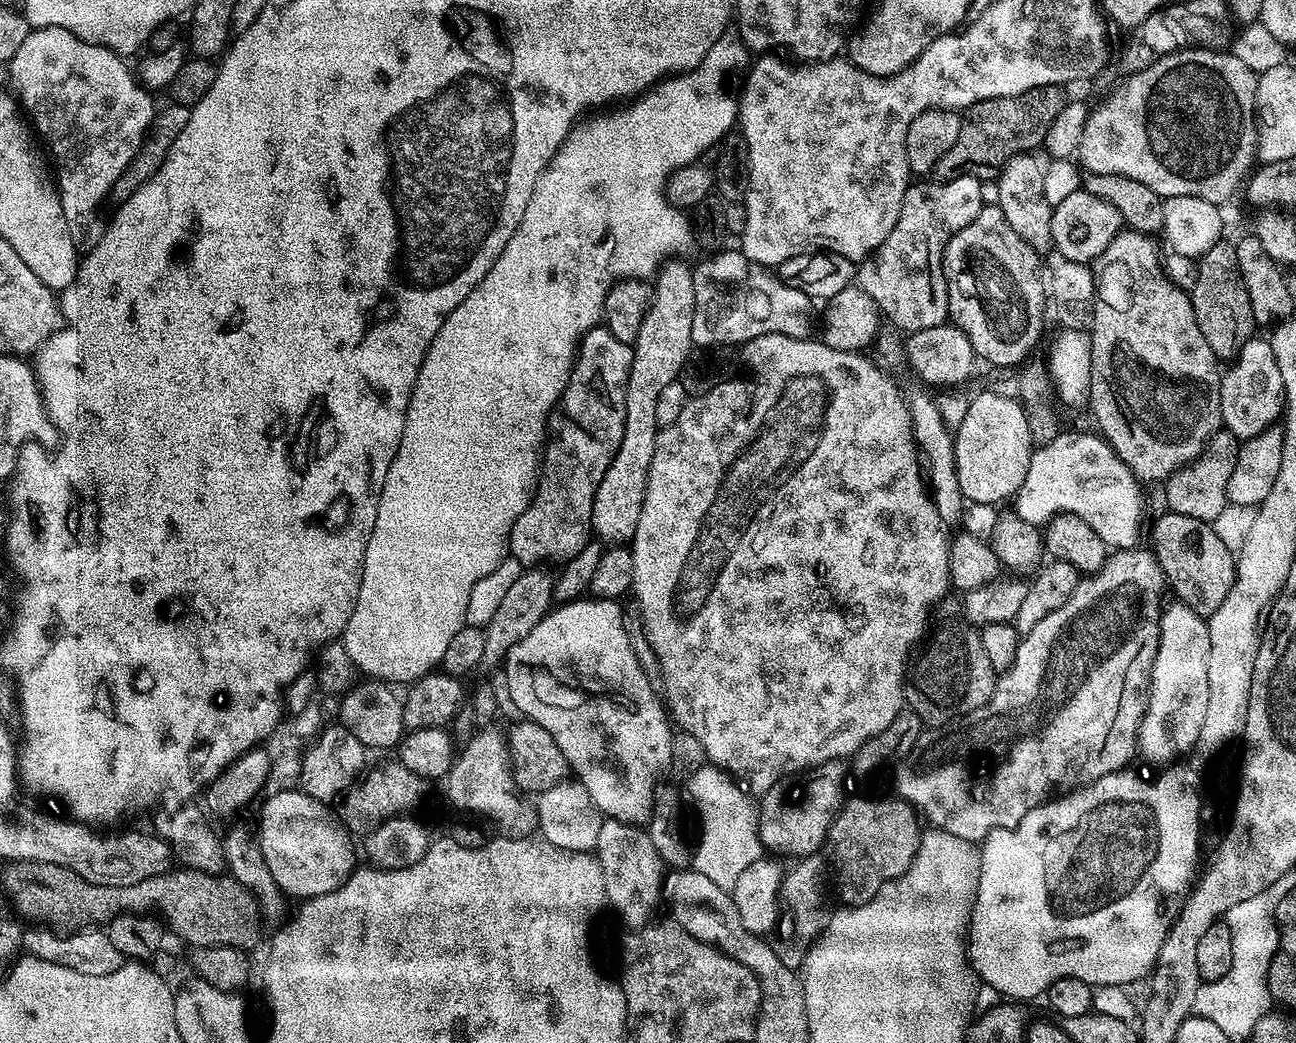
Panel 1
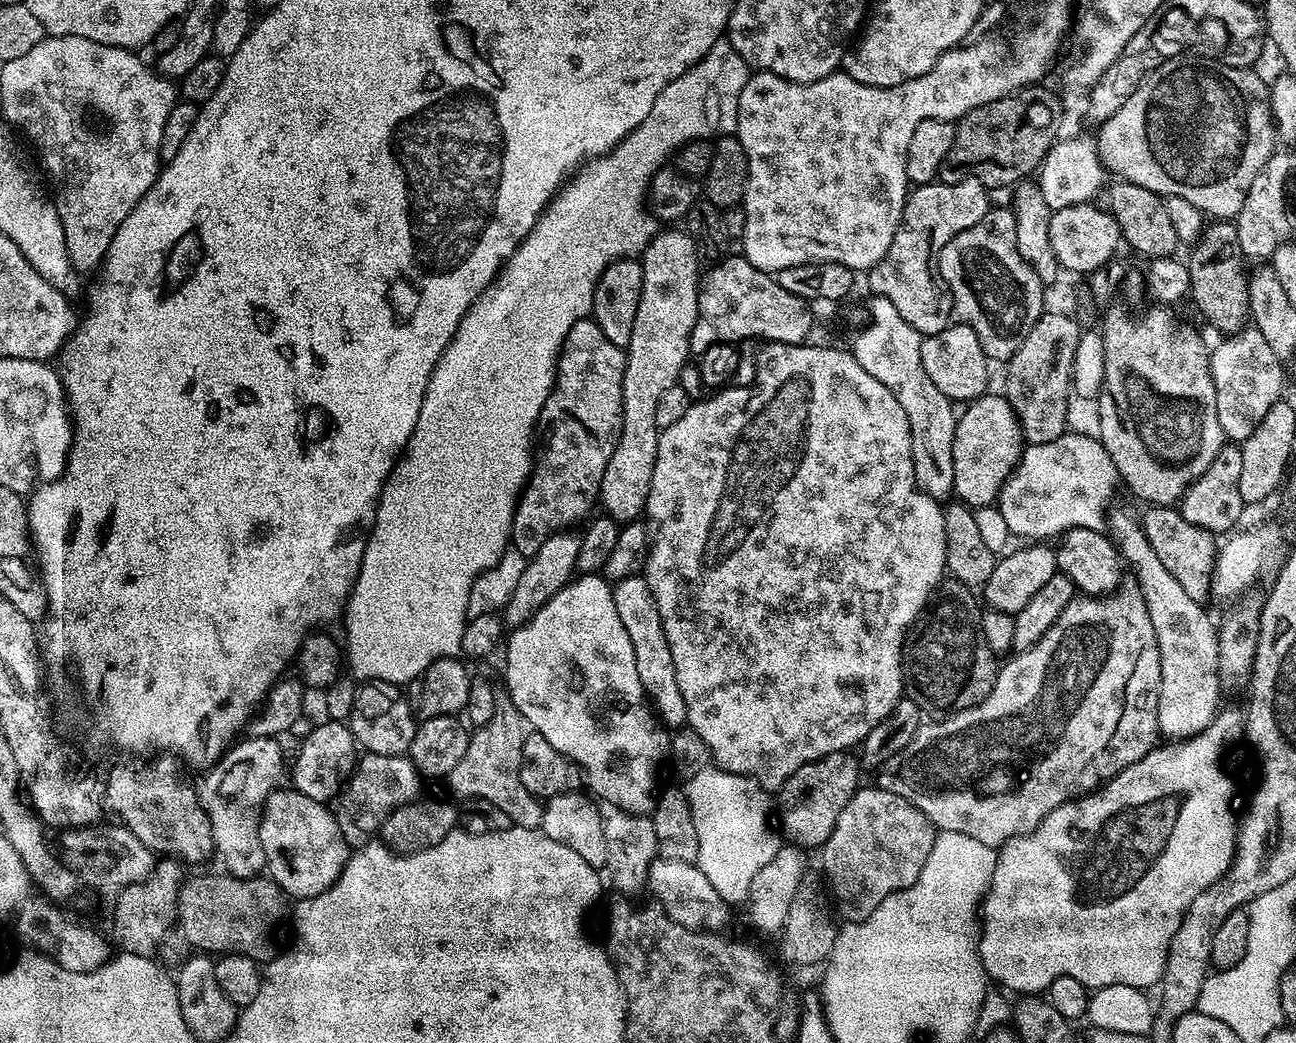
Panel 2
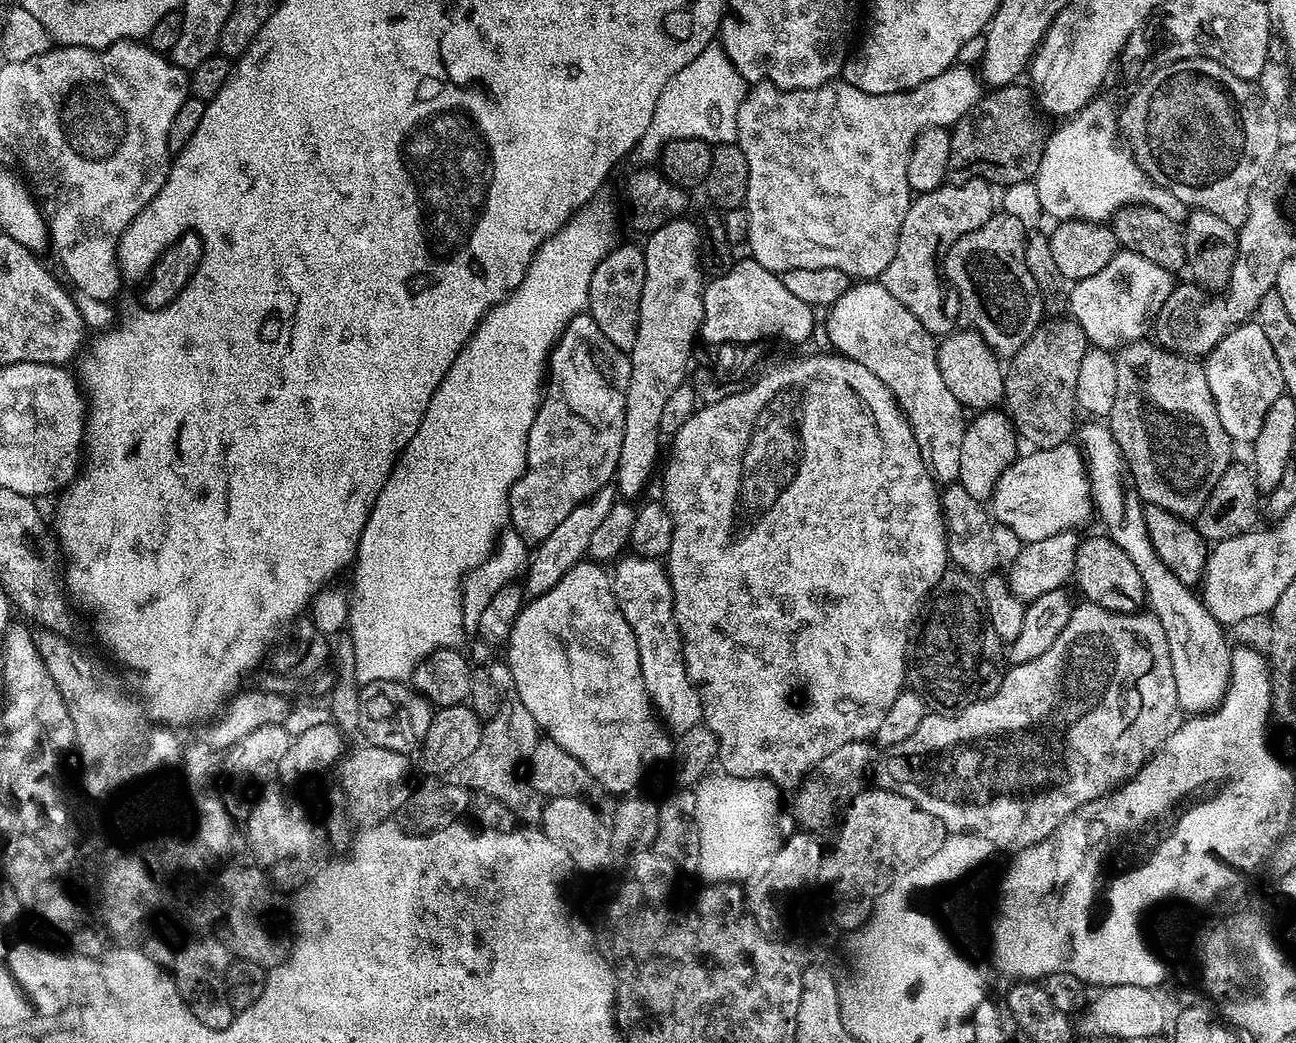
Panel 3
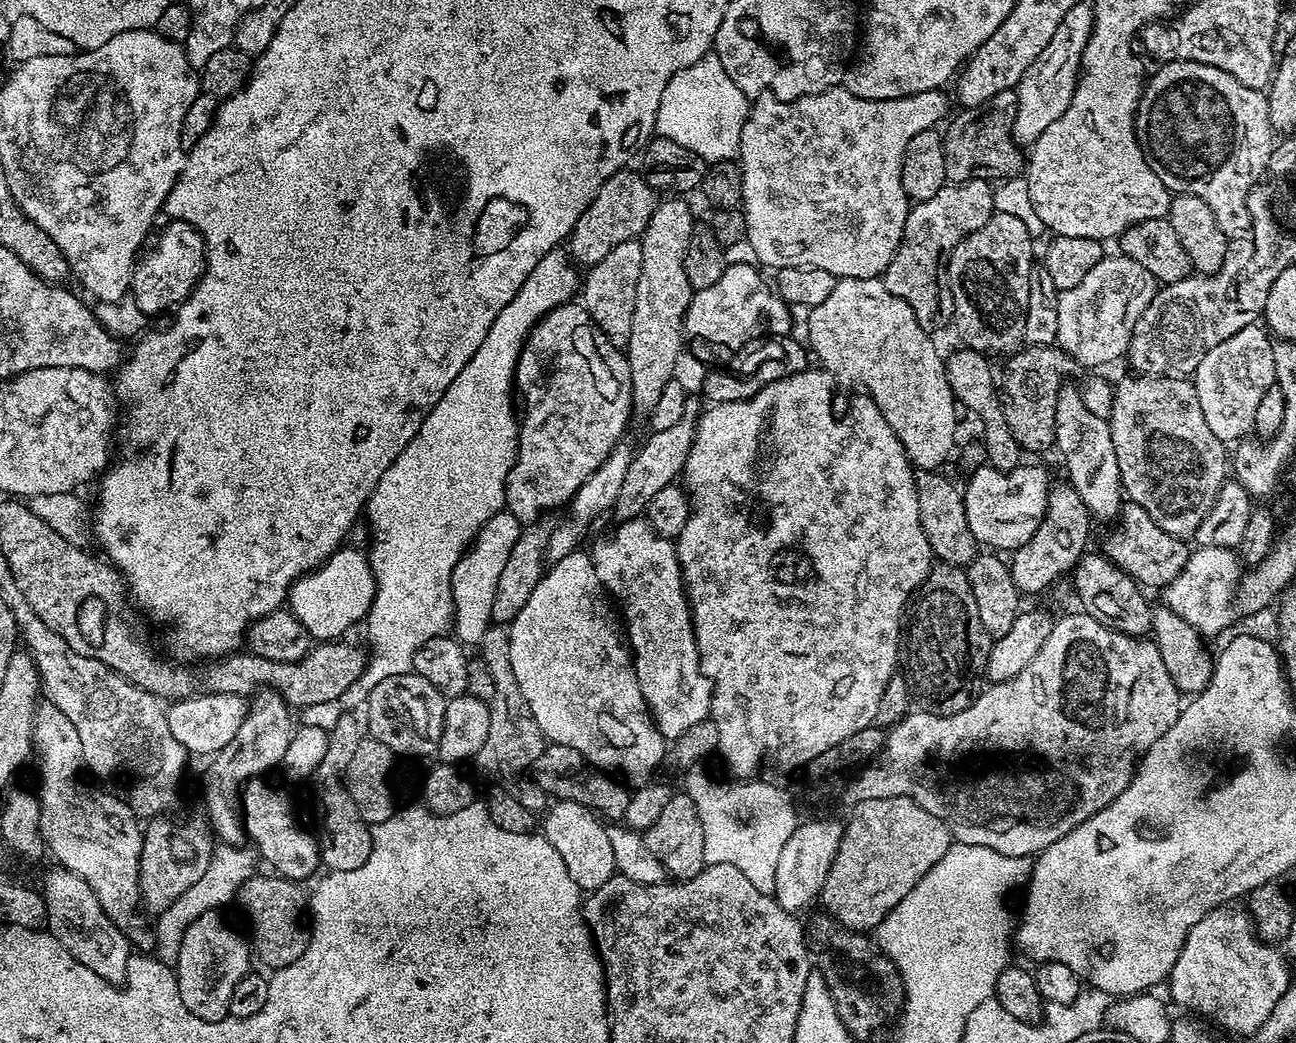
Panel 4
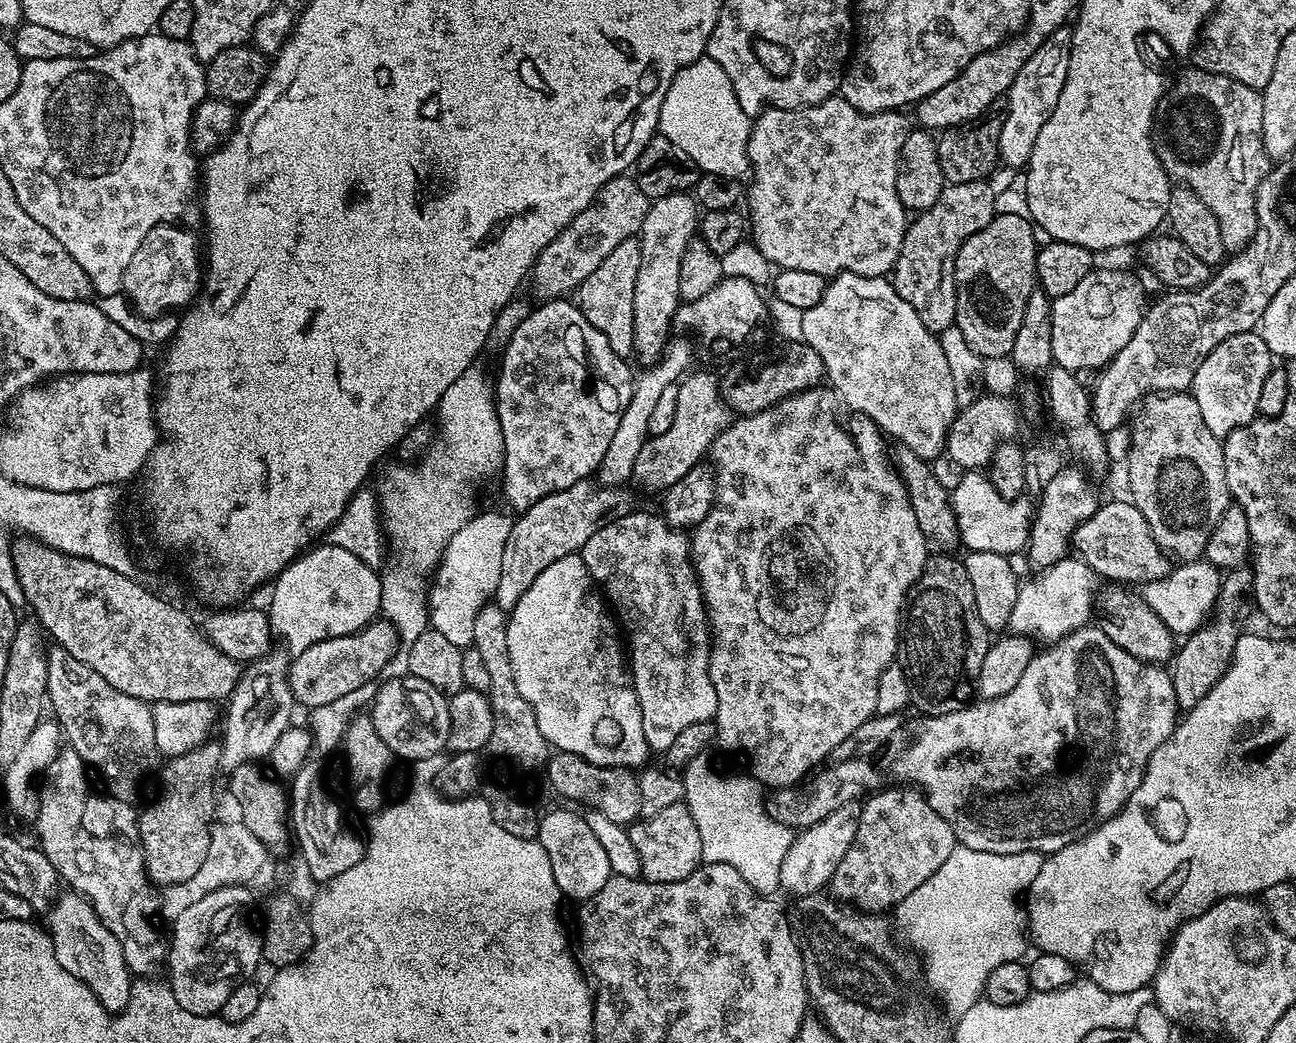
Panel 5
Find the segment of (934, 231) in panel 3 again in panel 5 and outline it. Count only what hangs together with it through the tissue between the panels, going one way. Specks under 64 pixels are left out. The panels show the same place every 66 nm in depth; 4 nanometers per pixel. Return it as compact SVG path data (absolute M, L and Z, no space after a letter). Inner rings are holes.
M968 180L965 184L952 184L949 183L940 191L939 198L934 202L934 206L924 209L915 217L916 221L909 223L904 229L904 241L900 247L900 253L896 259L896 267L892 269L890 273L890 283L896 287L898 294L902 298L906 298L906 302L910 302L910 306L914 306L914 310L918 314L918 318L922 318L922 326L926 326L926 330L930 330L934 333L941 333L946 330L947 327L955 325L956 322L956 255L961 246L964 245L964 240L970 238L978 230L982 230L992 220L992 217L997 215L995 208L996 192L993 189L988 189L986 185L980 180Z

